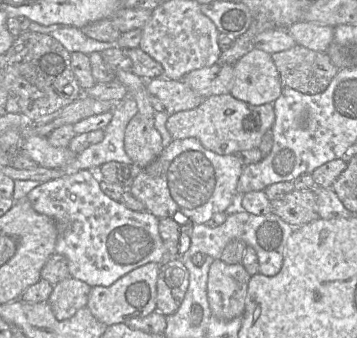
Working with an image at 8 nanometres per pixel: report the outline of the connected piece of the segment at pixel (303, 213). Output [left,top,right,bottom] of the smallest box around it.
[271,189,320,227]

